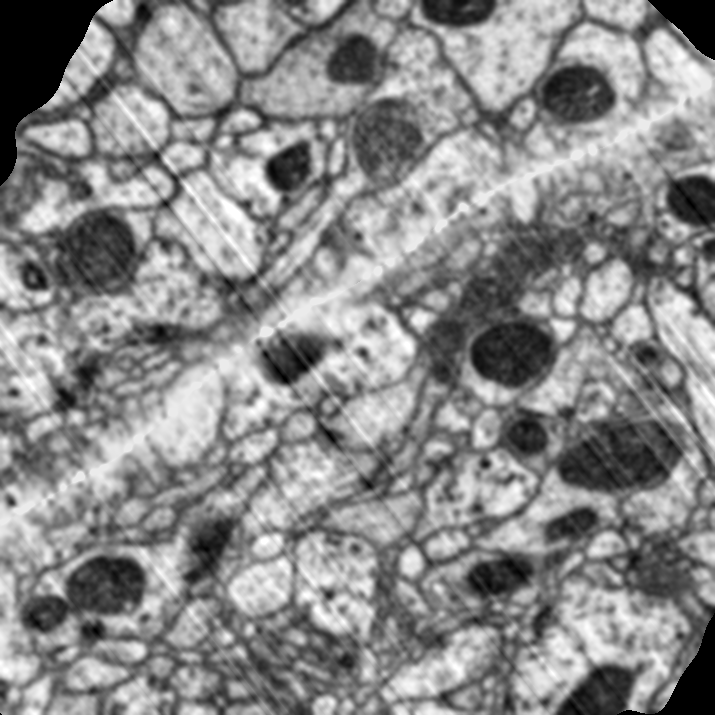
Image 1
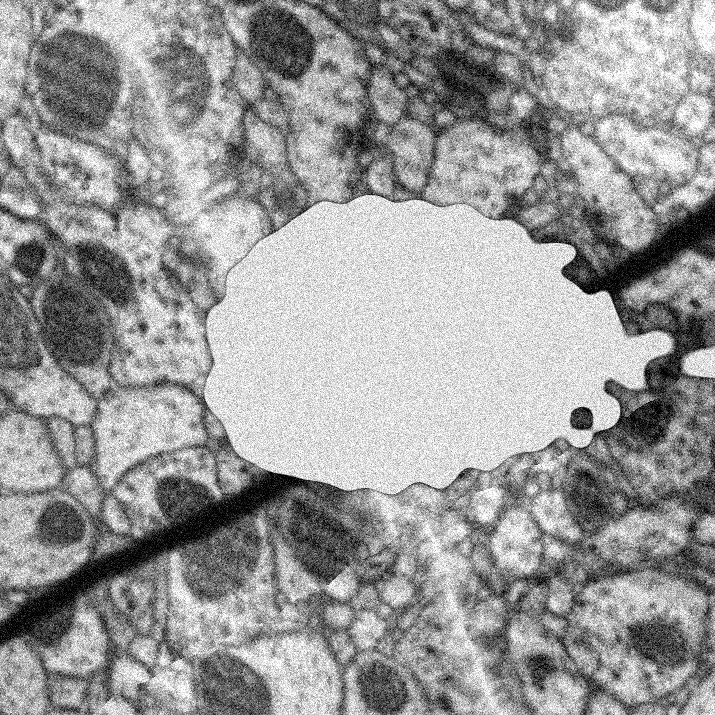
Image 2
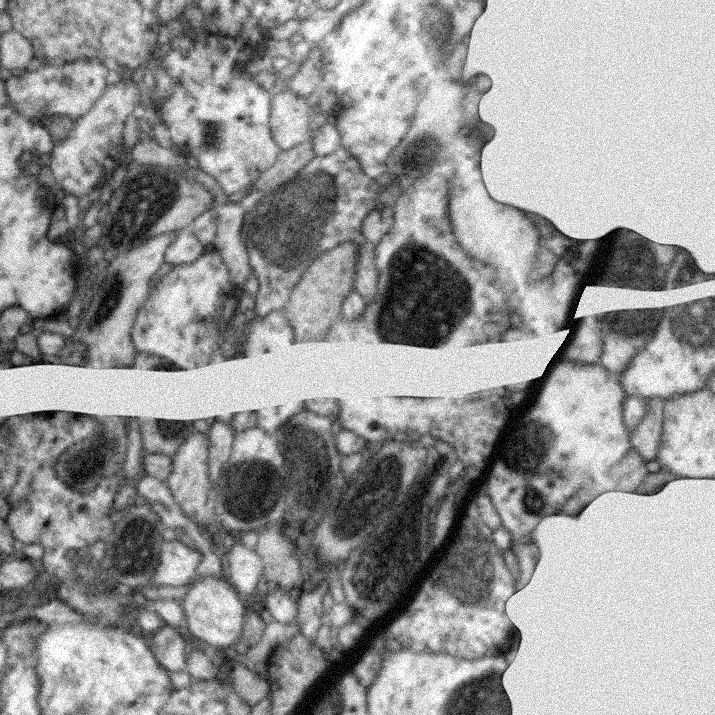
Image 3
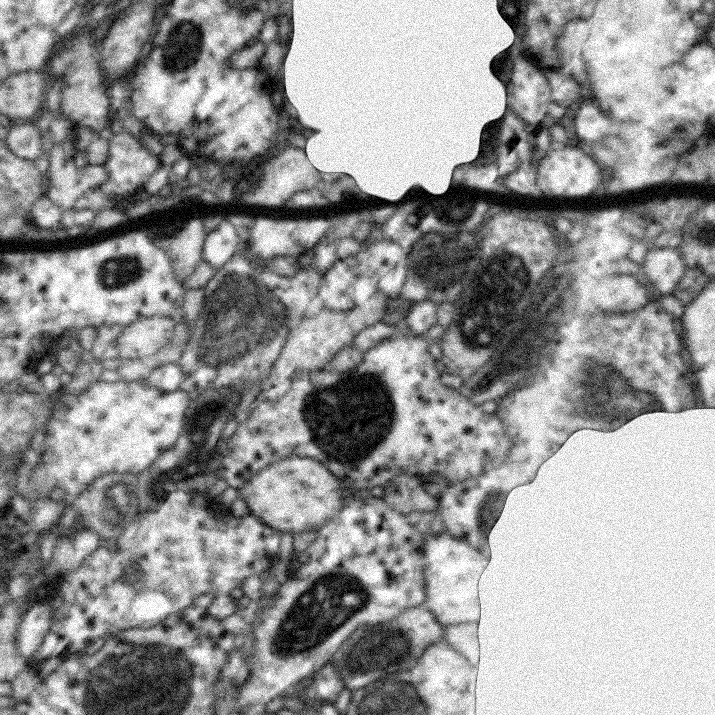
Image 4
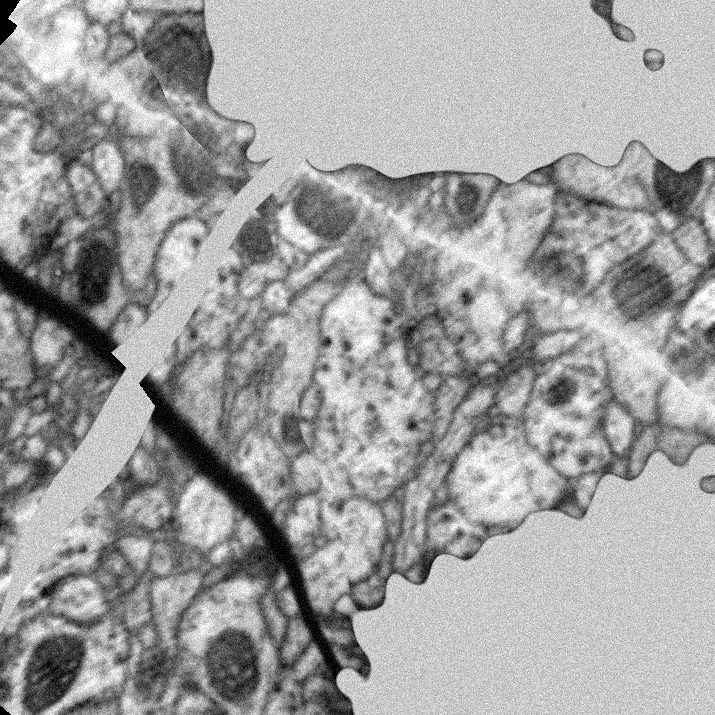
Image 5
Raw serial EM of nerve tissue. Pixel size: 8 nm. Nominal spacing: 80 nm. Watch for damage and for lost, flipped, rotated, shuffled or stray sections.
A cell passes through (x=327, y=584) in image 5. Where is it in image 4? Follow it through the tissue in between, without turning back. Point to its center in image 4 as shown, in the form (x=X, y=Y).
(x=294, y=494)

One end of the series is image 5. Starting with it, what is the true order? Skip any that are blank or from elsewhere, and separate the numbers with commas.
5, 1, 2, 3, 4

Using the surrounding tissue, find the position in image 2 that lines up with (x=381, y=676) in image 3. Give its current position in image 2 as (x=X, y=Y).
(x=324, y=664)

